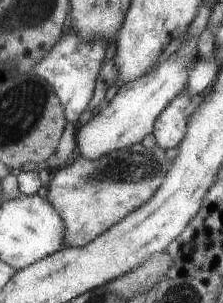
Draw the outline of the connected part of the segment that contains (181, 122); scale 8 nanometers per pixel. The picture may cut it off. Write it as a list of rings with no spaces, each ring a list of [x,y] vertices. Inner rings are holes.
[[[188,87],[183,94],[172,100],[155,123],[154,137],[163,149],[180,147],[188,135],[191,117],[204,101],[206,93],[193,96]]]

